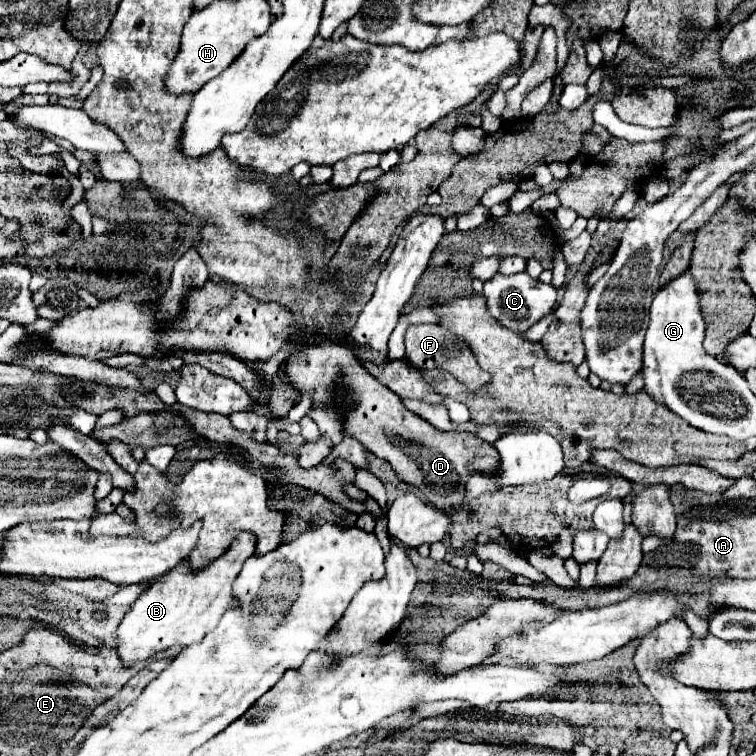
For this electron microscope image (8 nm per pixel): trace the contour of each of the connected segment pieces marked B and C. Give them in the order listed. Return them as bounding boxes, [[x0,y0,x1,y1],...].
[[116,533,256,667],[484,273,556,333]]

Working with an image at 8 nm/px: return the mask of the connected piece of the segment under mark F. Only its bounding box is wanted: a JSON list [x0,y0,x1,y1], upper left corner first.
[404,323,490,391]

